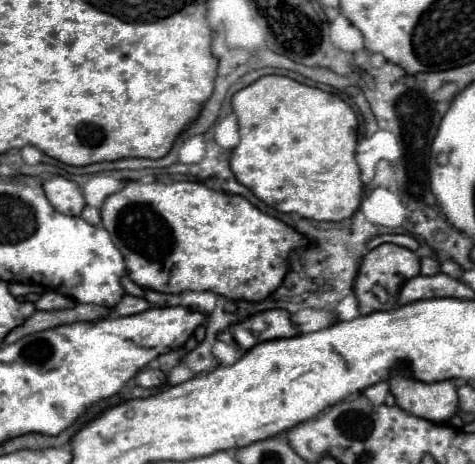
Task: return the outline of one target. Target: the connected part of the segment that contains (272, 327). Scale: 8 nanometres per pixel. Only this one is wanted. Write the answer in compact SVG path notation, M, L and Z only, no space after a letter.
M277 308L277 310L255 314L245 322L231 326L231 334L243 350L251 350L253 346L267 340L293 338L299 334L299 330L297 330L297 324L291 320L289 312Z

